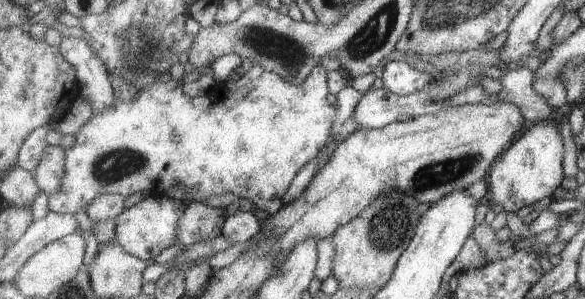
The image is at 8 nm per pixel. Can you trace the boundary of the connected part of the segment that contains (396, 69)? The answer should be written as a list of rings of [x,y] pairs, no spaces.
[[[406,61],[386,62],[380,78],[388,91],[399,96],[422,91],[436,80],[432,73],[418,71]]]

